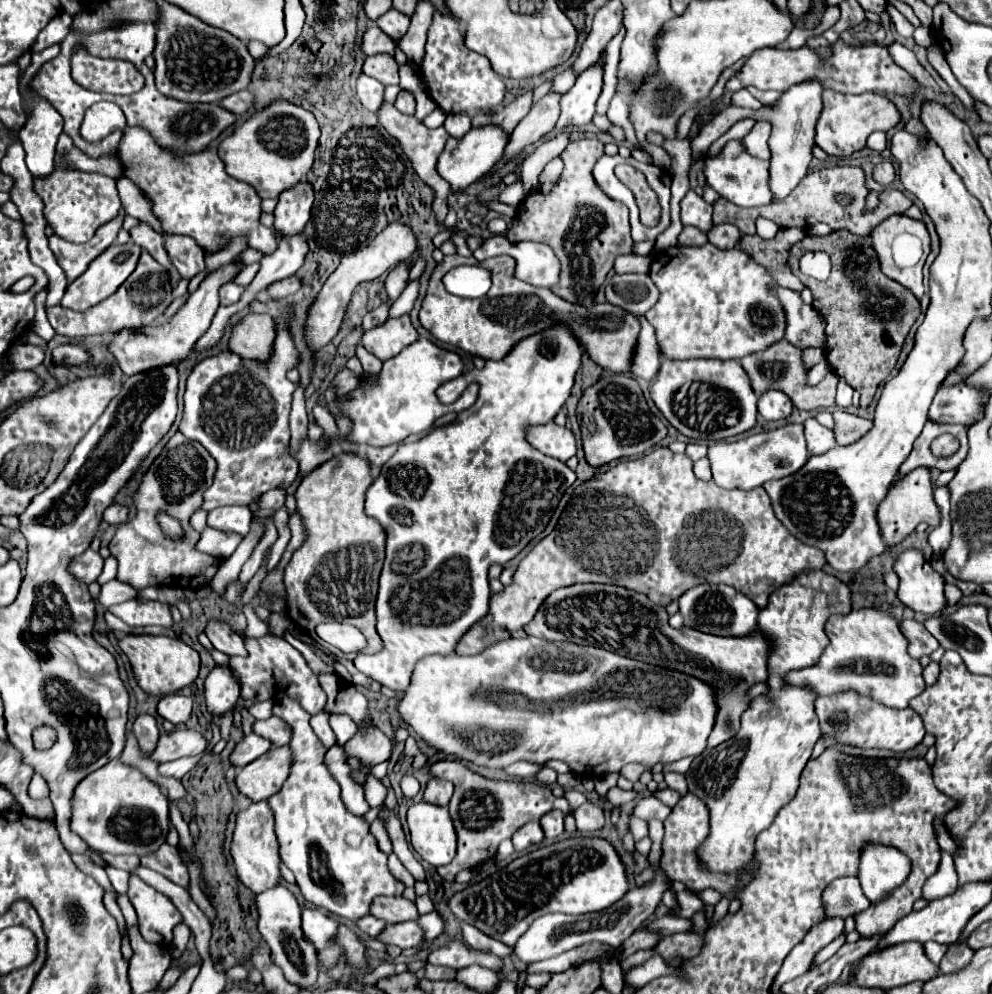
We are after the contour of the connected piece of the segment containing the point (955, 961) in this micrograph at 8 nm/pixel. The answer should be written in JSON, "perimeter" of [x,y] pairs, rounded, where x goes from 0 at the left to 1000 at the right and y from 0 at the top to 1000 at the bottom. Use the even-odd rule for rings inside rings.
{"perimeter":[[[962,948],[956,952],[954,962],[948,968],[948,978],[956,980],[956,978],[964,978],[968,976],[972,970],[978,968],[978,964],[982,962],[982,956],[974,952],[974,948]]]}

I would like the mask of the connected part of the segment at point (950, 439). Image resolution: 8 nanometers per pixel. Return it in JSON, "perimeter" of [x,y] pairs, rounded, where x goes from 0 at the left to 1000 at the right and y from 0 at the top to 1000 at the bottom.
{"perimeter":[[[958,437],[946,439],[940,445],[940,449],[938,449],[938,453],[942,455],[942,459],[960,459],[964,455],[964,451],[966,451],[966,443],[962,439],[958,439]]]}

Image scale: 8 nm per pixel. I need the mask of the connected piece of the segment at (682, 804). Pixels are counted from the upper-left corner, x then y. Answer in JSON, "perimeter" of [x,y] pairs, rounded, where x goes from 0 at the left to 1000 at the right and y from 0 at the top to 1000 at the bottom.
{"perimeter":[[[692,799],[690,803],[685,803],[685,807],[677,813],[677,819],[669,825],[669,861],[667,861],[667,875],[671,877],[671,881],[675,881],[675,885],[685,885],[692,889],[694,895],[708,895],[708,893],[720,893],[728,899],[732,899],[744,885],[744,879],[718,879],[712,877],[704,871],[702,865],[702,853],[708,849],[708,845],[714,841],[714,815],[712,811],[700,801],[700,799]]]}

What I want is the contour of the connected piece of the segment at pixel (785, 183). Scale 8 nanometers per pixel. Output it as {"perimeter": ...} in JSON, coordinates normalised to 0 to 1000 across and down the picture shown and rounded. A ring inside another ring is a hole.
{"perimeter":[[[813,82],[796,89],[790,93],[780,105],[768,107],[766,111],[758,111],[756,119],[760,121],[776,121],[778,135],[776,135],[776,189],[782,201],[792,199],[798,189],[808,181],[808,177],[815,171],[815,165],[819,161],[819,149],[821,145],[821,133],[823,133],[823,121],[829,111],[829,87],[825,82]]]}

